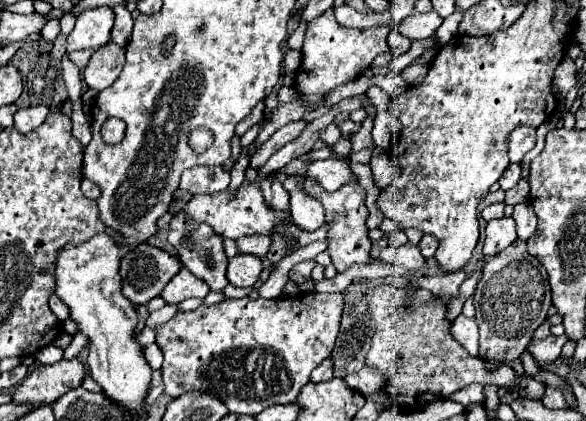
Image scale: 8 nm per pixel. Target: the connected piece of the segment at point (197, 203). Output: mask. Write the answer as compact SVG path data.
M247 180L237 188L237 192L231 192L229 188L225 188L223 192L217 192L217 194L197 194L183 208L183 212L187 212L187 216L197 222L207 222L215 230L215 234L223 238L233 238L233 240L249 234L273 234L273 230L279 224L295 224L291 220L291 212L277 212L269 208L265 204L261 188Z

